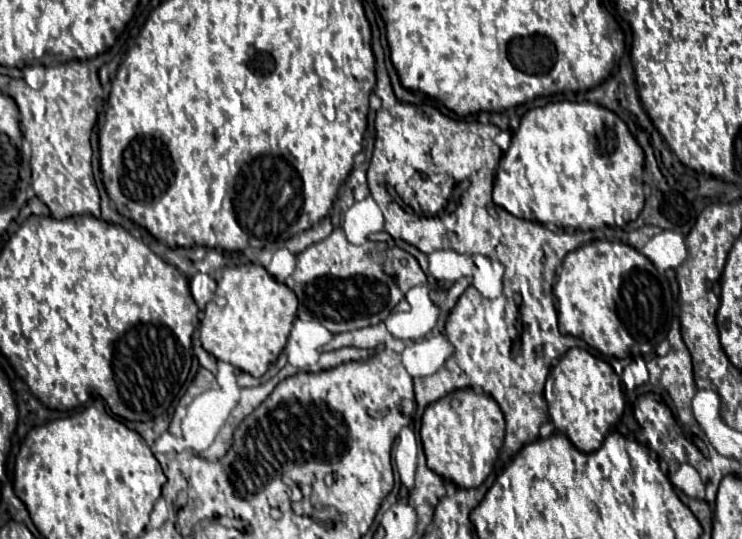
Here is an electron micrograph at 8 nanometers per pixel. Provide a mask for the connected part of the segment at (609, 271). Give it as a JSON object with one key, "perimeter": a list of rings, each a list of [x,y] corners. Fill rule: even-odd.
{"perimeter":[[[592,240],[564,257],[560,273],[554,283],[554,295],[558,299],[558,327],[562,335],[584,339],[590,347],[604,355],[624,359],[632,349],[632,339],[640,347],[640,353],[652,351],[666,339],[674,317],[674,301],[668,281],[640,251],[621,241]]]}

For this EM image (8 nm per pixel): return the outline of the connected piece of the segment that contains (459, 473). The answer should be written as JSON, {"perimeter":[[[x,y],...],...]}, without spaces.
{"perimeter":[[[458,389],[426,407],[420,437],[428,467],[434,473],[462,489],[478,487],[490,475],[504,443],[504,415],[490,395]]]}

